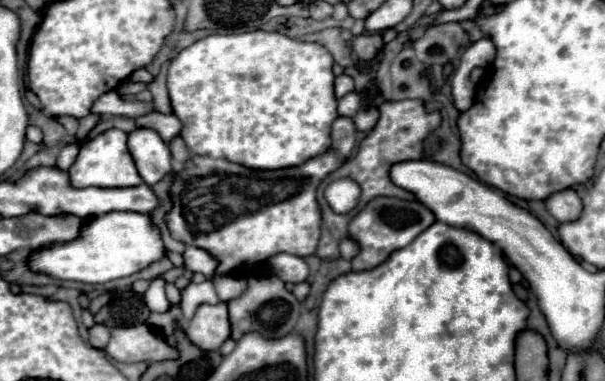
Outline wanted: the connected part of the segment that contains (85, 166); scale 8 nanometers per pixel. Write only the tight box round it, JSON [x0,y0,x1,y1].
[69,129,143,187]

